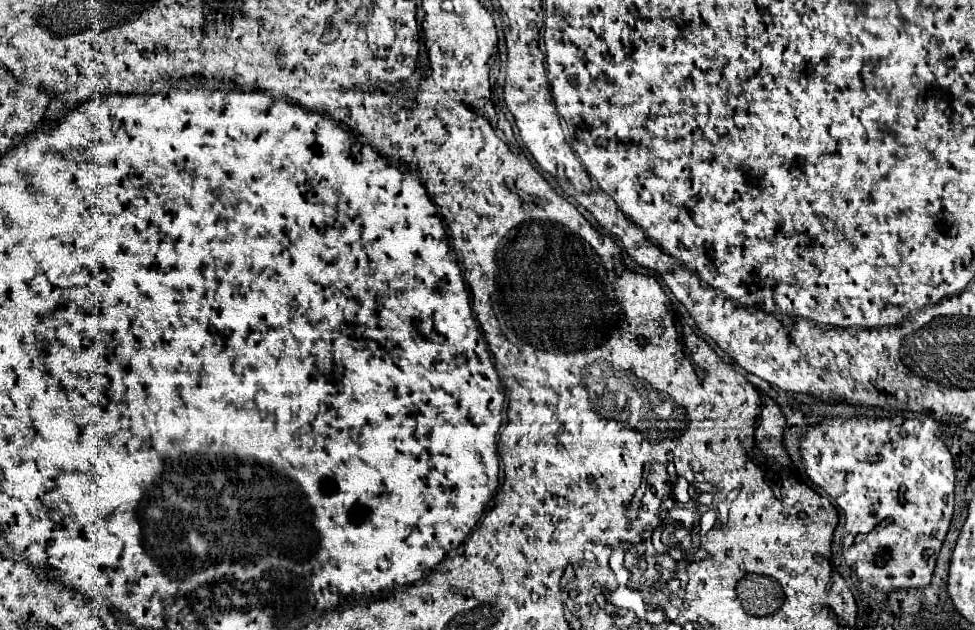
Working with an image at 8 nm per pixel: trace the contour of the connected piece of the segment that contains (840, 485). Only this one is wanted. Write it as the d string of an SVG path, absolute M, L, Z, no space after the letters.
M902 416L892 418L826 418L818 426L806 428L802 440L802 460L808 478L830 494L844 510L844 560L860 580L874 584L878 590L920 588L930 584L936 556L948 534L954 512L954 464L952 454L920 420Z

